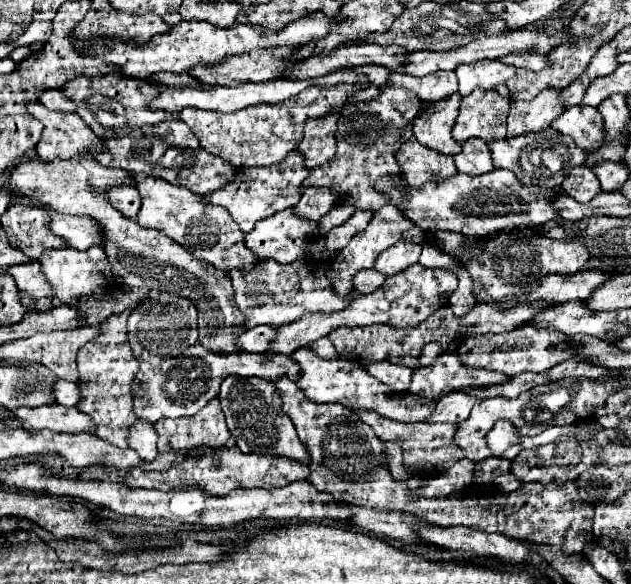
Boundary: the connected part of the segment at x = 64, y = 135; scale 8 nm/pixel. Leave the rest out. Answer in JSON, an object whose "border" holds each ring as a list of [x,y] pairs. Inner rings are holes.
{"border":[[[30,102],[28,108],[34,108],[34,118],[38,118],[44,124],[42,138],[36,144],[38,156],[42,160],[72,158],[76,154],[86,154],[90,146],[102,148],[100,138],[78,114],[54,112],[44,108],[40,102]]]}

